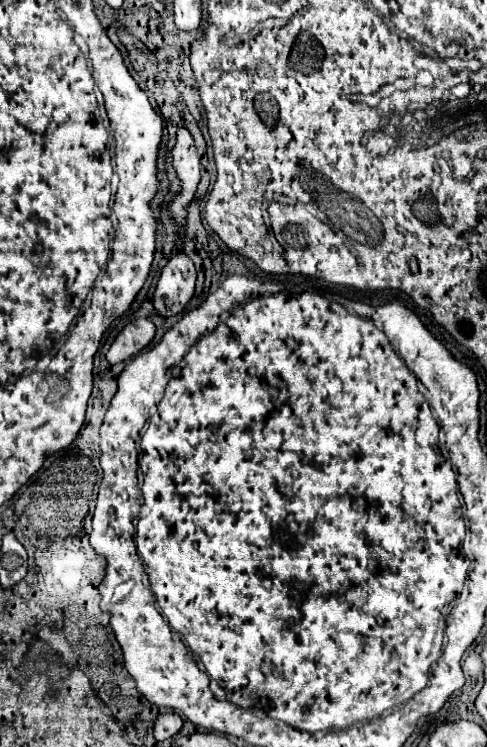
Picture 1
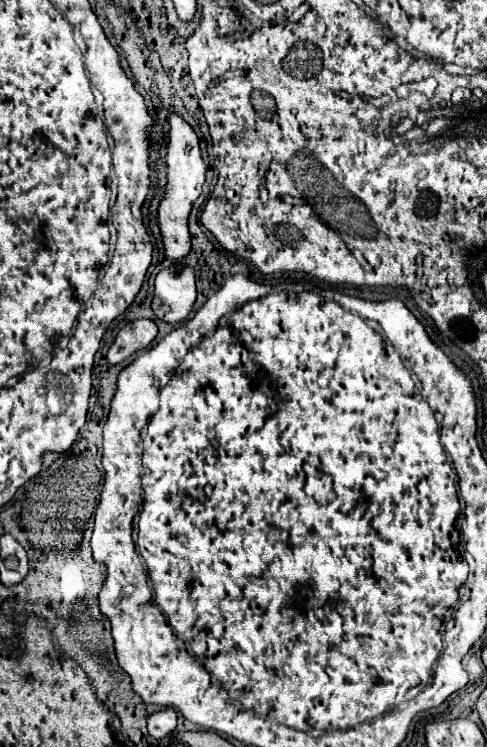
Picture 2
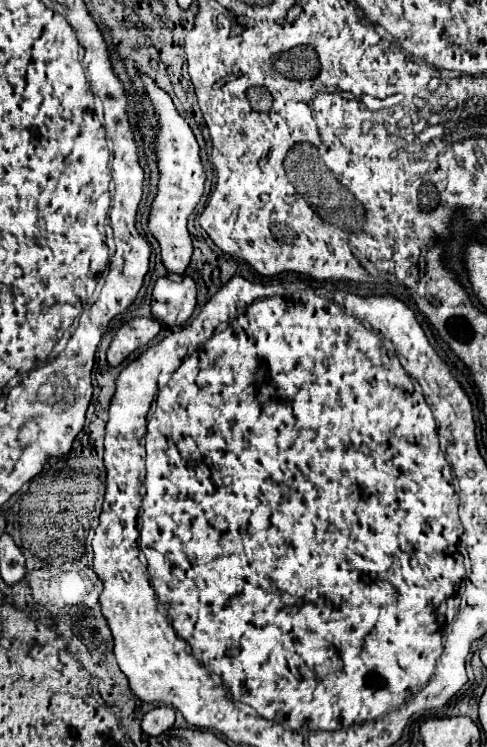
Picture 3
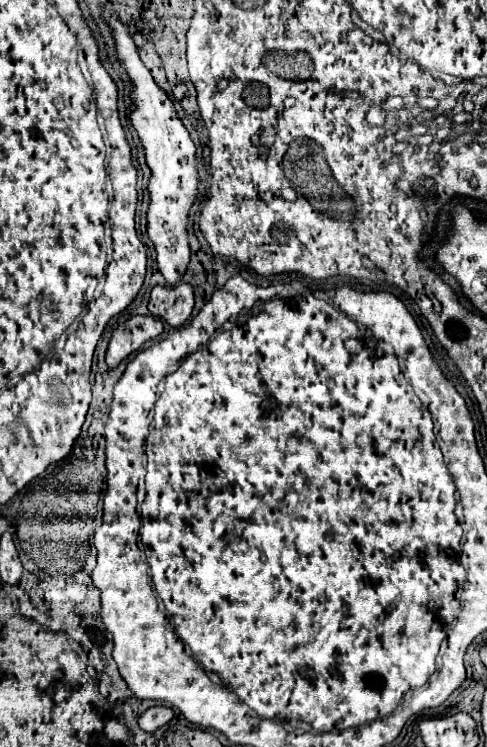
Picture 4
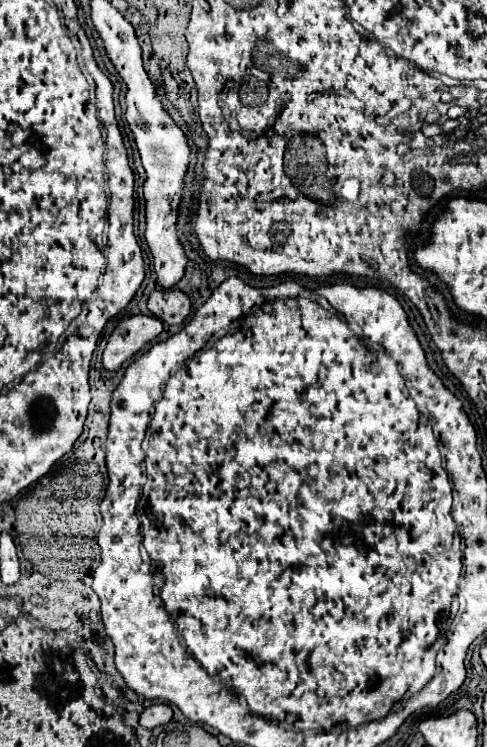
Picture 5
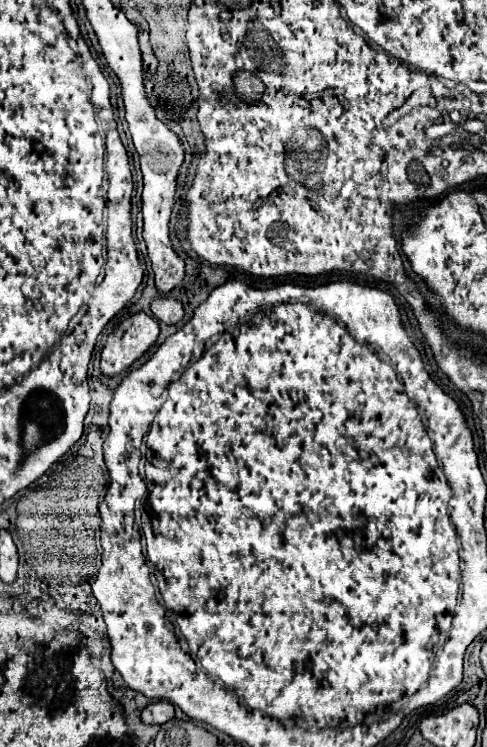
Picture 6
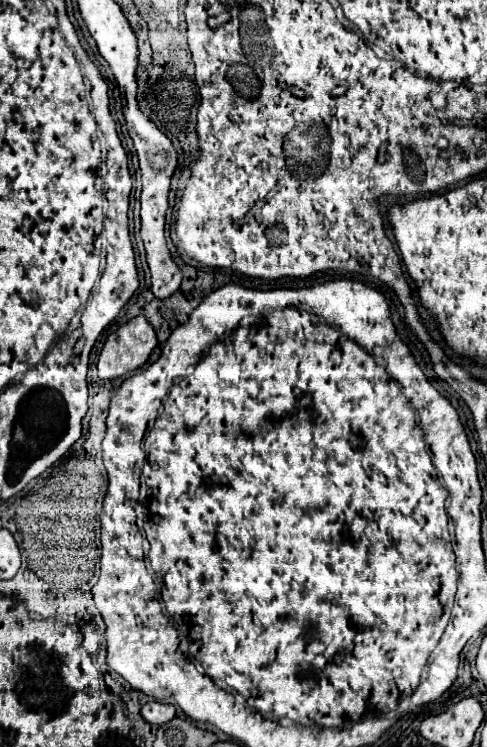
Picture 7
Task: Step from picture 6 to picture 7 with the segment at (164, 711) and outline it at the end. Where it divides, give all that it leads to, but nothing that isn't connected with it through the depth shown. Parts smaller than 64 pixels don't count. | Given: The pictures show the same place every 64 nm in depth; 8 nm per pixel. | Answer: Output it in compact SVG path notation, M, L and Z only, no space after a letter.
M148 702L142 706L142 718L150 724L166 724L176 716L176 708L172 704L162 702Z

